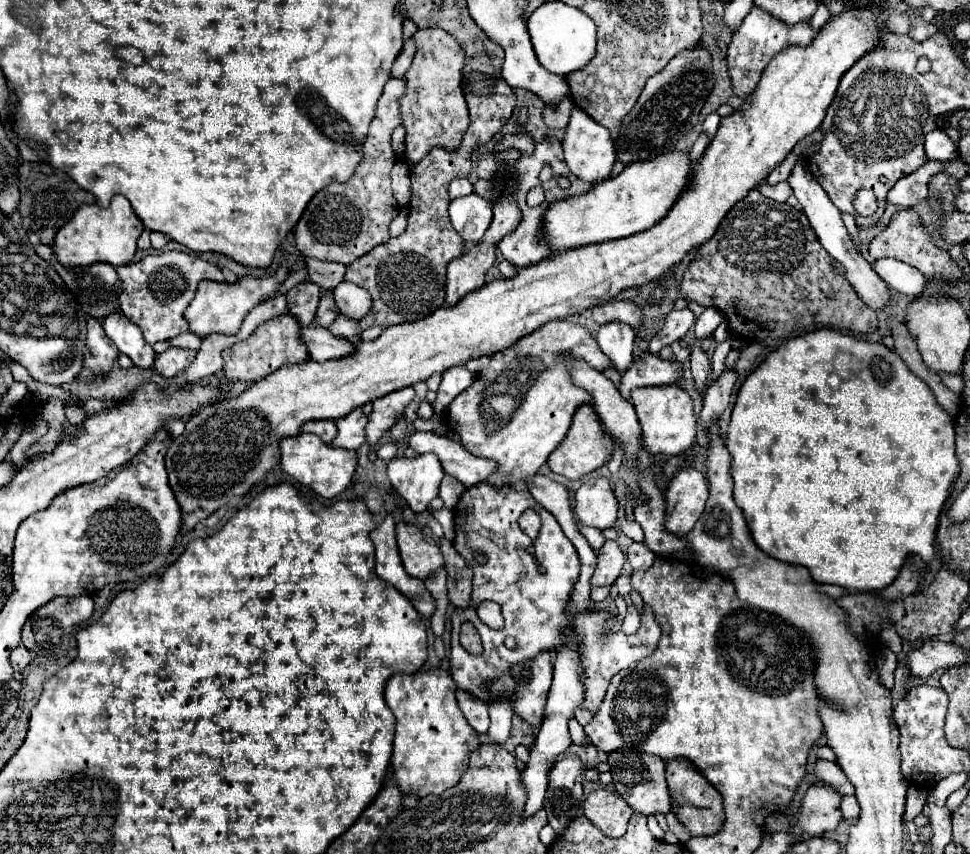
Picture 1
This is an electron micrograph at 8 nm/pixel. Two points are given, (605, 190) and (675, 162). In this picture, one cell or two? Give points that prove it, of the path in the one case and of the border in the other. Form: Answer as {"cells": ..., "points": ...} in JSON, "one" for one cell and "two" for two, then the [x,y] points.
{"cells":"one","points":[[640,179]]}

